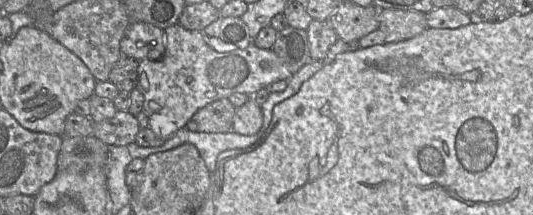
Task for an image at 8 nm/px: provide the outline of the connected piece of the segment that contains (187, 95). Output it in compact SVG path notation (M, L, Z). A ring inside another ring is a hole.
M179 23L167 27L165 53L159 60L142 59L138 64L138 89L144 95L143 111L149 119L150 129L165 141L178 130L185 128L191 117L207 104L233 93L252 95L269 84L288 80L292 73L272 49L260 49L250 44L245 49L219 53L211 48L203 38L203 31L187 30Z

